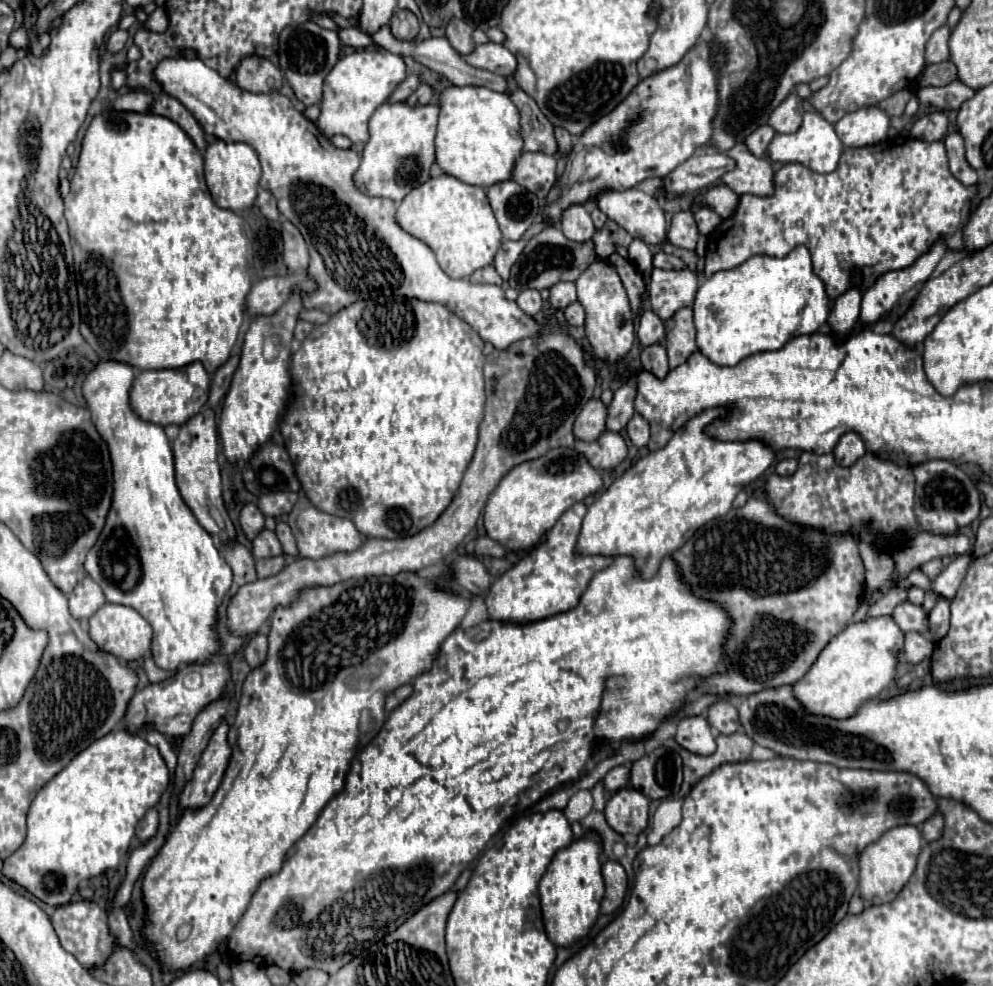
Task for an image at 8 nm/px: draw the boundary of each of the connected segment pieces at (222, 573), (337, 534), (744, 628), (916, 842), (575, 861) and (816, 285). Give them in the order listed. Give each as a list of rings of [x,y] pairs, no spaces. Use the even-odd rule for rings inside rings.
[[[100,360],[82,382],[82,396],[90,398],[88,408],[98,434],[104,438],[112,458],[114,494],[106,524],[86,556],[84,568],[94,582],[100,584],[106,604],[124,604],[142,614],[152,626],[154,662],[164,670],[176,670],[182,664],[210,658],[220,642],[214,634],[216,608],[232,584],[232,570],[218,554],[212,536],[196,522],[190,508],[184,504],[174,480],[174,454],[164,426],[142,420],[130,406],[130,388],[134,368],[126,362]]]
[[[300,494],[296,506],[288,514],[288,524],[296,536],[298,554],[302,558],[320,560],[320,558],[326,558],[326,556],[338,554],[338,552],[352,552],[362,546],[362,534],[356,530],[356,526],[350,520],[338,518],[338,516],[332,516],[332,514],[326,514],[326,512],[314,508],[304,494]]]
[[[748,498],[748,502],[746,502],[744,508],[732,508],[726,516],[716,518],[716,520],[704,524],[700,530],[696,530],[696,534],[680,550],[676,550],[672,554],[672,558],[678,564],[678,572],[680,572],[682,580],[686,582],[686,586],[692,590],[692,594],[696,594],[698,598],[704,598],[708,602],[716,602],[732,618],[732,626],[730,626],[728,638],[724,642],[724,666],[728,670],[724,674],[712,674],[712,678],[708,678],[708,682],[704,682],[704,686],[698,686],[698,690],[708,692],[708,694],[718,694],[718,696],[748,696],[748,694],[760,692],[764,688],[776,688],[776,686],[784,686],[784,684],[796,684],[810,670],[810,666],[816,662],[818,654],[830,642],[830,638],[834,638],[838,632],[844,630],[844,626],[852,620],[854,612],[862,604],[864,574],[866,574],[866,570],[864,570],[860,552],[858,552],[858,544],[854,542],[854,538],[850,534],[828,534],[828,532],[816,530],[812,526],[800,526],[796,522],[790,522],[784,516],[780,516],[776,512],[776,508],[766,498]]]
[[[896,826],[882,834],[876,842],[866,846],[860,854],[860,882],[858,890],[862,900],[872,902],[872,904],[886,904],[892,902],[898,892],[904,888],[904,884],[910,880],[914,868],[916,868],[916,858],[922,848],[922,836],[916,826]]]
[[[586,830],[582,838],[574,838],[568,848],[562,848],[554,854],[552,862],[546,868],[546,874],[538,884],[544,928],[548,938],[556,946],[570,946],[578,938],[586,936],[598,916],[600,900],[604,896],[600,852],[602,852],[600,834],[596,830]]]
[[[796,246],[784,258],[752,256],[732,270],[712,274],[700,284],[692,308],[696,346],[718,366],[736,366],[756,352],[782,348],[794,336],[814,334],[830,314],[826,288],[812,272],[806,246]]]

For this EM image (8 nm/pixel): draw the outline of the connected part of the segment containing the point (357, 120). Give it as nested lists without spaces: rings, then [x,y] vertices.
[[[342,46],[340,58],[324,78],[324,96],[320,102],[320,132],[326,138],[342,134],[352,142],[368,140],[368,120],[374,110],[388,100],[394,88],[406,78],[404,60],[384,48],[348,48]]]

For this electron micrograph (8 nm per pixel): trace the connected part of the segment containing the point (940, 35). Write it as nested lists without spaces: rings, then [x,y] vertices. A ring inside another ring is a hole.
[[[940,26],[940,30],[936,30],[932,34],[932,38],[926,42],[926,62],[944,62],[950,54],[948,54],[948,38],[950,38],[950,28],[948,26]]]

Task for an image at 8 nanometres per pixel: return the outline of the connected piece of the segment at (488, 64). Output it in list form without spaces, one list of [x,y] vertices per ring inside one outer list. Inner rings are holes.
[[[494,42],[478,44],[476,50],[472,50],[472,54],[460,54],[460,58],[464,58],[470,66],[490,70],[500,76],[512,76],[512,72],[516,70],[514,54],[506,50],[502,44]]]

